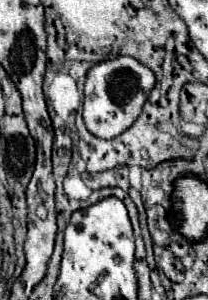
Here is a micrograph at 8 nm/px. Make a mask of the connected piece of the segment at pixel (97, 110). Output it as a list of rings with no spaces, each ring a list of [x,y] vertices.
[[[115,57],[97,63],[85,81],[85,105],[83,119],[87,129],[99,139],[113,139],[127,131],[139,117],[143,103],[147,101],[151,89],[155,87],[155,73],[133,57]]]

